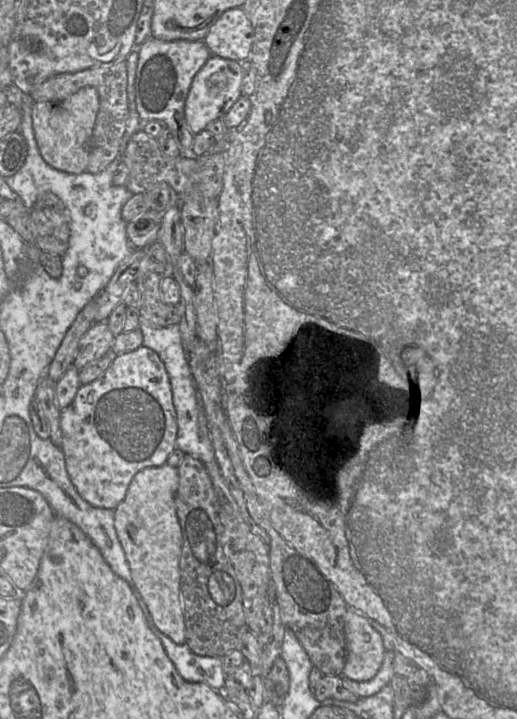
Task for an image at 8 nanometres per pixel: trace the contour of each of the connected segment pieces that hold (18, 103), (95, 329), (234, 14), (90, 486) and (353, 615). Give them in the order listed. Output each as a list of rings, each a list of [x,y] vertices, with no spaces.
[[[14,84],[6,89],[8,104],[16,106],[22,112],[19,132],[23,135],[28,146],[27,158],[20,170],[6,179],[9,187],[22,199],[25,207],[31,210],[46,192],[52,192],[68,205],[78,201],[80,207],[72,207],[74,218],[71,221],[72,239],[71,247],[66,251],[69,276],[73,267],[79,275],[78,282],[82,288],[87,289],[83,297],[92,292],[99,293],[109,282],[119,265],[135,249],[127,236],[127,222],[122,218],[121,211],[124,204],[134,195],[125,186],[113,184],[113,177],[117,172],[120,160],[114,160],[105,170],[99,173],[85,171],[81,174],[71,174],[51,167],[42,158],[36,143],[32,126],[32,108],[35,101],[29,94],[23,93]]]
[[[106,321],[95,322],[80,339],[71,367],[81,370],[111,352],[114,338],[115,335],[108,328]]]
[[[241,7],[225,11],[212,25],[204,42],[212,56],[236,61],[250,60],[254,28]]]
[[[140,346],[133,351],[115,356],[108,369],[100,378],[80,386],[73,402],[61,412],[60,427],[62,431],[61,449],[64,453],[66,470],[77,492],[86,502],[94,507],[114,510],[125,499],[129,485],[139,471],[145,468],[165,465],[169,455],[176,449],[177,416],[173,405],[169,376],[159,355],[148,347]]]
[[[348,608],[345,615],[347,658],[343,675],[365,682],[378,673],[386,649],[381,635],[373,628],[370,619]]]

